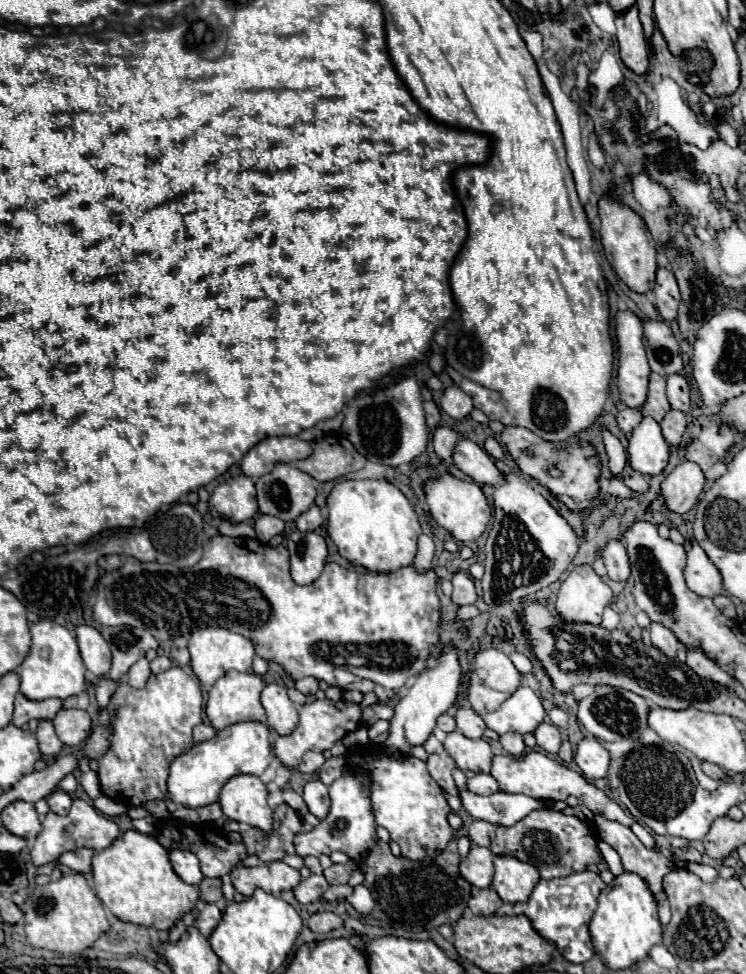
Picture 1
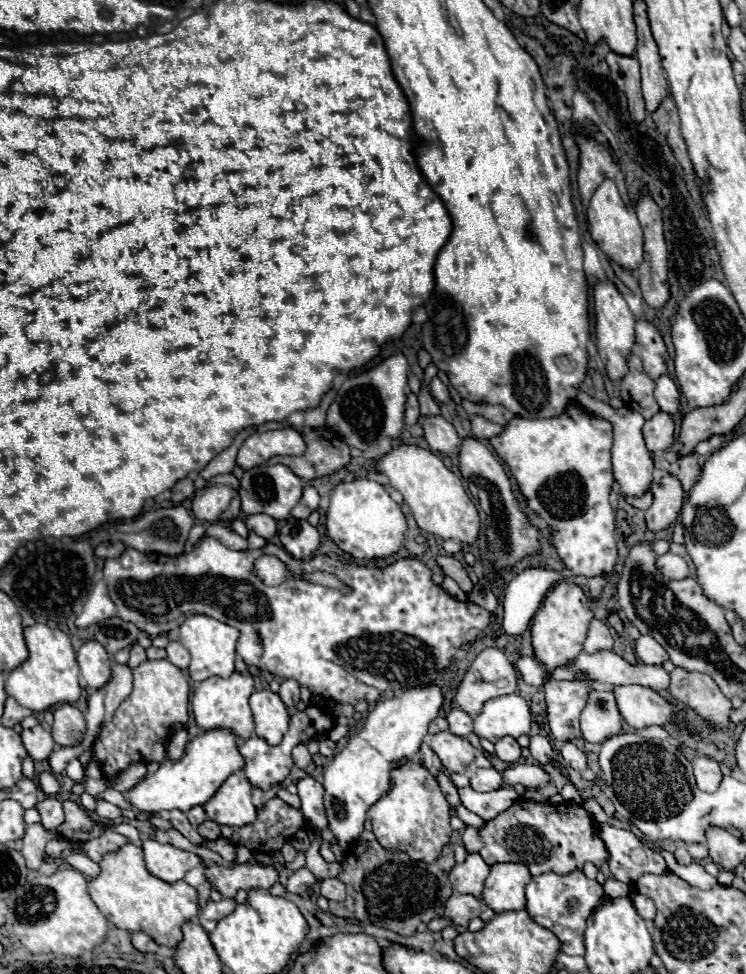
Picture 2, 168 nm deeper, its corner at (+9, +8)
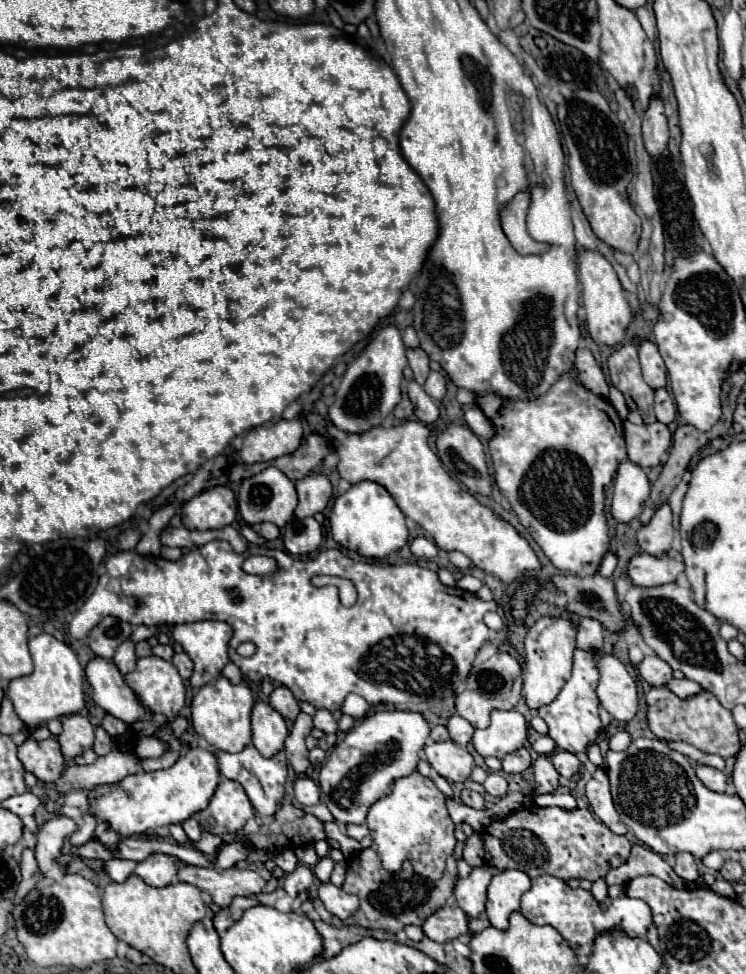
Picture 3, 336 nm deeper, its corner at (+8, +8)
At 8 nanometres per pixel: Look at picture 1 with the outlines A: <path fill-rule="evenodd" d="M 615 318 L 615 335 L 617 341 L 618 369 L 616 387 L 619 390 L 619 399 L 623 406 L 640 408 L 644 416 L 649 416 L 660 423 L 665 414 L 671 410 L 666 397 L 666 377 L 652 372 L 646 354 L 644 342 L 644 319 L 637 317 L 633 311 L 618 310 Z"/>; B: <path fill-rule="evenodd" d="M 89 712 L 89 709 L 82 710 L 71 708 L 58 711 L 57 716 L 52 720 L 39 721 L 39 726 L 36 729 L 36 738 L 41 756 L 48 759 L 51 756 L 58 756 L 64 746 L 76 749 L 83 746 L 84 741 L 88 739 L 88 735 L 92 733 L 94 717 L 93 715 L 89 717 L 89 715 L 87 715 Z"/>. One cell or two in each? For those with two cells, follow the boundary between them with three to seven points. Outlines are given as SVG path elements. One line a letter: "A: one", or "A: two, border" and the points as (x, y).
A: two, border (652, 372), (648, 376), (646, 399), (641, 407)
B: two, border (52, 720), (54, 731), (64, 745)

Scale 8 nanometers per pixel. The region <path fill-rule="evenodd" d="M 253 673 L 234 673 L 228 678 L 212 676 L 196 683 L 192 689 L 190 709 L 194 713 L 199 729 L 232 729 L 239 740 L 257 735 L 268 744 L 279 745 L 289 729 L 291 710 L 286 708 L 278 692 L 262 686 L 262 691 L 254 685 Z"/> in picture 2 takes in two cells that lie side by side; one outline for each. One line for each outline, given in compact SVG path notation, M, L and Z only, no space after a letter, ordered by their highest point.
M234 673L228 678L212 676L205 681L196 683L192 689L190 709L194 713L199 729L228 728L232 729L239 740L245 740L254 735L255 723L249 704L249 697L256 690L252 679L253 673Z
M262 686L249 697L255 723L254 735L262 737L268 744L279 745L289 729L291 710L286 708L278 692Z

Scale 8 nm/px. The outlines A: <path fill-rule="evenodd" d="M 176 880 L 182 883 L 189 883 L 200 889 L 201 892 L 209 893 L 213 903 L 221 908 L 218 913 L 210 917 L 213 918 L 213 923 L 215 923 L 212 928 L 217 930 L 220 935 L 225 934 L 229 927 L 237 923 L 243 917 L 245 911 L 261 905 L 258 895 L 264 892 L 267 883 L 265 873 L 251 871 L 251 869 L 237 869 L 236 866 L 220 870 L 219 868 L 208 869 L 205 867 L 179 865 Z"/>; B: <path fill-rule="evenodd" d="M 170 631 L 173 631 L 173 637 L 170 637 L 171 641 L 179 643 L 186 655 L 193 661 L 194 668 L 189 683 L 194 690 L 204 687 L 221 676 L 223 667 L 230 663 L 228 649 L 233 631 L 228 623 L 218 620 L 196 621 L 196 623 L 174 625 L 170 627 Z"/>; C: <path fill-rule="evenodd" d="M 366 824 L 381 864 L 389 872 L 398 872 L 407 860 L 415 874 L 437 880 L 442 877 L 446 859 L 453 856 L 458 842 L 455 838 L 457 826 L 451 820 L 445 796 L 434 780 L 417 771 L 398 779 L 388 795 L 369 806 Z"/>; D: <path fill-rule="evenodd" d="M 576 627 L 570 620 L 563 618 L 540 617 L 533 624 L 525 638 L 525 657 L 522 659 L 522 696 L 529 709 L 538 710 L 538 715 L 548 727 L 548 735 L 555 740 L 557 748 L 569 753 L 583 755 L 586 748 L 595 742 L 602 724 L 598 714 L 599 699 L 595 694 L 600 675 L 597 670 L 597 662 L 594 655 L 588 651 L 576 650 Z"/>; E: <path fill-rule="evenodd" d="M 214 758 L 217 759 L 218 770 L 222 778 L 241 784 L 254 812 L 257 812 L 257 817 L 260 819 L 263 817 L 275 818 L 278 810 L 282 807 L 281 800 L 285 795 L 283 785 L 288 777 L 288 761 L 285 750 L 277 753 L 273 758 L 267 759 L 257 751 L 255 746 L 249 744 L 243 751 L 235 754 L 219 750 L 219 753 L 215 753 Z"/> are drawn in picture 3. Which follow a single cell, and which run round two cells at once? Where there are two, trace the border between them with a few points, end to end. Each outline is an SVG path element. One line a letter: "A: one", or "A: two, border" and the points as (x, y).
A: two, border (257, 896), (238, 895), (227, 906), (221, 908)
B: one
C: one
D: two, border (576, 650), (572, 656), (569, 676), (554, 698), (538, 710)
E: one

